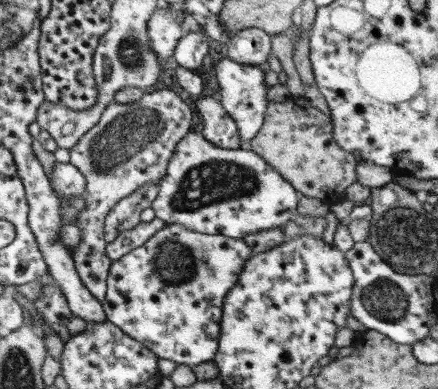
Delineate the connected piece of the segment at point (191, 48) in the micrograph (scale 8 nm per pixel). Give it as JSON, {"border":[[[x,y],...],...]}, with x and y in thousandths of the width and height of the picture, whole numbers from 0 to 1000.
{"border":[[[461,80],[436,82],[413,98],[395,141],[409,170],[445,180],[470,167],[479,126],[475,98]]]}

